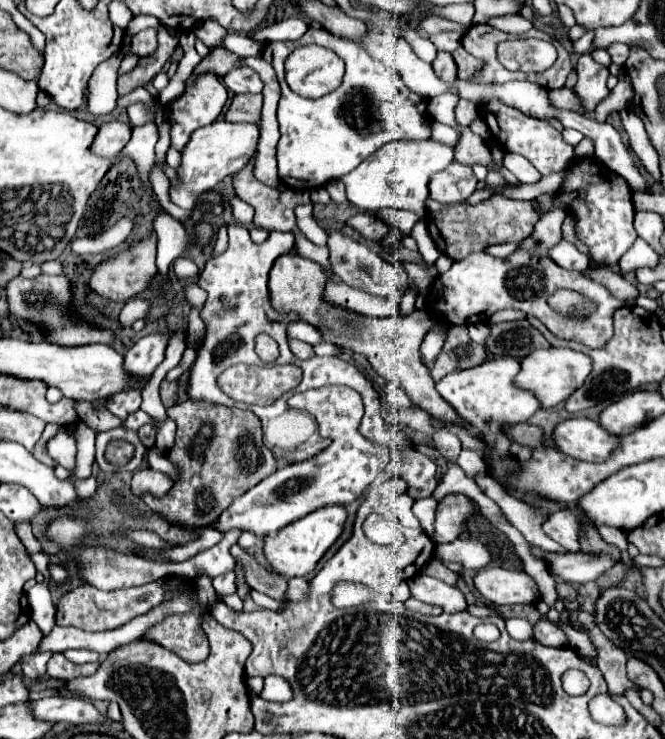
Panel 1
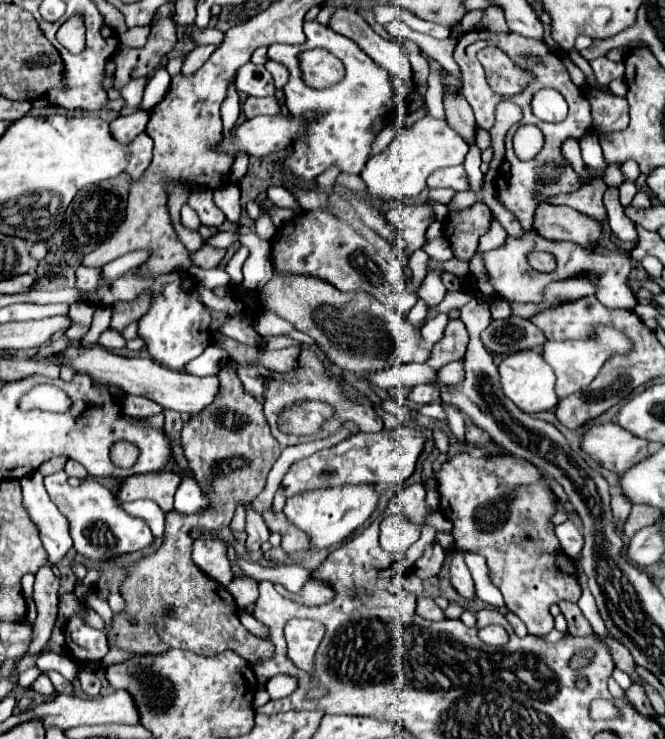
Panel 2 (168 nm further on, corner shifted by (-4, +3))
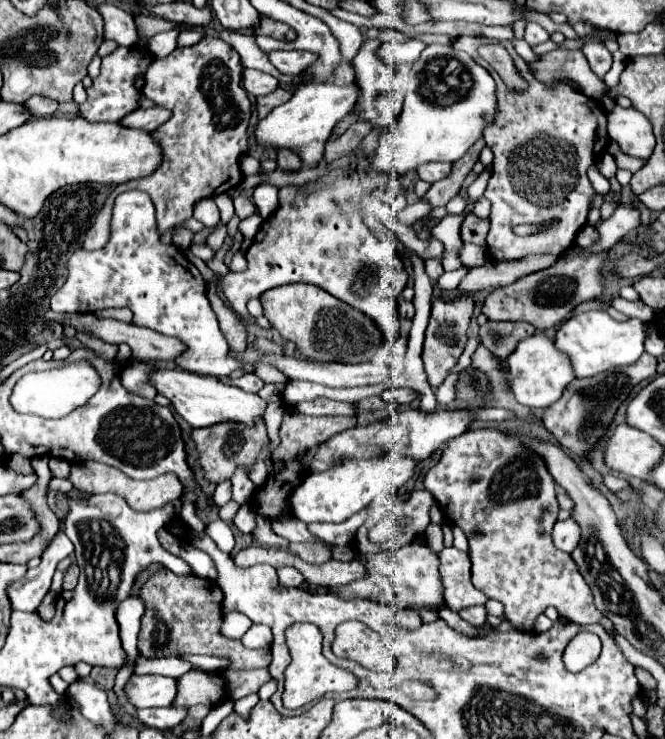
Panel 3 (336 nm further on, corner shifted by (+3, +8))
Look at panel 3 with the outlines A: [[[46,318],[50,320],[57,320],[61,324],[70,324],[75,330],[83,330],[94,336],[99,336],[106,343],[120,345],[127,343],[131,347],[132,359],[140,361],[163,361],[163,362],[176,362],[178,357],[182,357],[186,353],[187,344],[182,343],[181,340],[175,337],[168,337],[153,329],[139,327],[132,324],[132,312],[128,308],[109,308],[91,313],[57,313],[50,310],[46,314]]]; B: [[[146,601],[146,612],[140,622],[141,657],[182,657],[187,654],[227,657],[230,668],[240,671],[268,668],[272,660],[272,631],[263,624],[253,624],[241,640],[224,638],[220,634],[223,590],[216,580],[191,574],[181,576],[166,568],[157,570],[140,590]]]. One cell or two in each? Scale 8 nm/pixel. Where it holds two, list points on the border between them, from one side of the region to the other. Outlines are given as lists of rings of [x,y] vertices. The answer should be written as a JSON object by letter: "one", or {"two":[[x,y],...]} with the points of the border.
{"A":{"two":[[94,315],[98,317],[111,317],[131,324]]},"B":{"two":[[241,640],[240,642],[248,648],[269,648]]}}

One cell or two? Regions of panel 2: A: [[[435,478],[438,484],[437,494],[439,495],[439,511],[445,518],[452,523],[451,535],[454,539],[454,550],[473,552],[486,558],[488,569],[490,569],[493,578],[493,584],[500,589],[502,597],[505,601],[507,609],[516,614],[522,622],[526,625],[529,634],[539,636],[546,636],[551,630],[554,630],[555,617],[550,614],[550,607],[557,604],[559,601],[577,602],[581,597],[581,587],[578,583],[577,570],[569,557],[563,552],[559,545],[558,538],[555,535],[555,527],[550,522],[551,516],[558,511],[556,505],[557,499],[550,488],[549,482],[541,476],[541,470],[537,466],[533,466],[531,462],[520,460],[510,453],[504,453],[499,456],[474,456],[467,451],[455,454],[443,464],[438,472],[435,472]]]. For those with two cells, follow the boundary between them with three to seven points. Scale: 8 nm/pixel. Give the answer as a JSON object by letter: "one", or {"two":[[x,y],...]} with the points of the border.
{"A":"one"}

